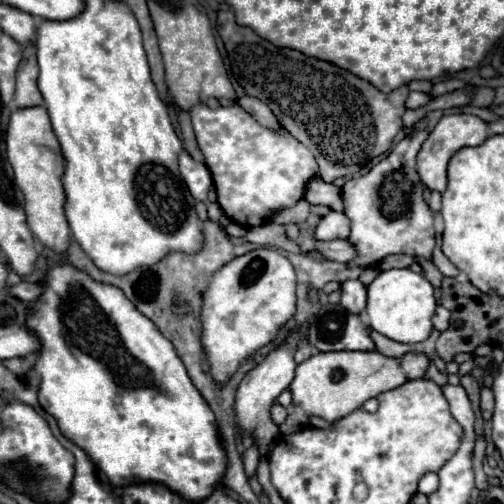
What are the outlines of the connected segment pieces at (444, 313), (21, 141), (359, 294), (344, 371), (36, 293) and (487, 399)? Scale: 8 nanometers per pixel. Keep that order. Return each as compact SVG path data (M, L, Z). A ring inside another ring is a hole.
M438 306L436 314L434 314L434 328L442 332L448 328L448 324L450 324L450 312L444 306Z
M32 106L14 110L10 116L8 132L6 132L6 150L8 160L16 174L16 184L24 192L26 200L26 216L32 234L50 250L58 254L66 254L70 246L70 228L64 214L66 192L62 186L64 176L64 156L60 152L60 144L56 134L52 132L52 124L44 106Z
M346 280L342 284L342 302L348 312L360 314L366 308L366 286L360 280Z
M378 350L372 352L318 352L306 362L296 366L296 376L290 384L292 392L292 414L280 426L282 434L298 432L308 426L312 416L318 416L326 422L336 422L350 412L362 408L370 398L386 390L402 386L406 380L418 380L428 370L428 356L422 352L406 352L400 358L388 358Z
M22 280L20 284L12 286L10 292L12 292L16 298L20 298L22 302L32 304L32 302L36 302L36 300L40 298L40 294L42 294L42 286L40 286L40 284L32 284L32 282Z
M482 388L482 396L480 396L480 410L482 410L482 418L486 422L490 422L492 412L494 412L494 394L490 388Z

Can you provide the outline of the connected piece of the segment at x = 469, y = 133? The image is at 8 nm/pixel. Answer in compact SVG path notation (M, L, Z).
M450 114L442 116L434 130L430 132L428 140L424 142L420 154L418 154L418 174L424 186L436 192L444 192L446 188L446 166L448 160L464 146L480 146L488 138L488 124L472 114Z

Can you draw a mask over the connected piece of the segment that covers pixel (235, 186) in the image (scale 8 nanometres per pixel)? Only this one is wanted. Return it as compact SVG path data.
M196 104L190 108L190 116L198 148L206 158L216 186L218 204L230 220L246 230L262 226L278 210L292 208L304 198L306 184L312 178L320 178L318 164L304 144L292 138L284 128L276 132L256 124L238 104L220 106L216 110L210 110L206 104Z

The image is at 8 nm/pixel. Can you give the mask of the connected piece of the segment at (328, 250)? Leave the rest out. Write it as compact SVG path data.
M328 240L328 242L316 242L314 248L318 254L322 254L326 260L336 262L348 262L356 256L354 246L348 240Z

